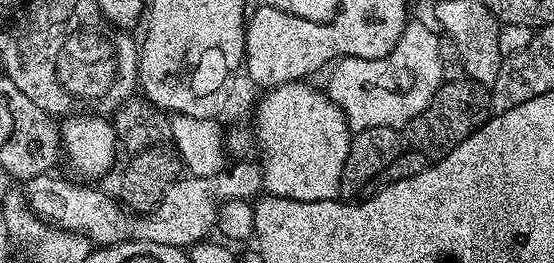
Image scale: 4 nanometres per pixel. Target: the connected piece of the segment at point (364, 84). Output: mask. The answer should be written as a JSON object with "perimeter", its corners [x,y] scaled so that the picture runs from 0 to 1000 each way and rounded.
{"perimeter":[[[740,84],[731,99],[731,125],[720,144],[720,160],[711,175],[697,213],[691,221],[677,221],[675,228],[664,228],[662,221],[641,221],[639,213],[621,217],[599,247],[597,270],[601,278],[594,289],[594,335],[590,331],[590,361],[594,376],[606,380],[608,399],[616,411],[616,426],[623,437],[623,460],[628,464],[632,490],[639,506],[662,494],[670,479],[699,479],[700,487],[713,487],[718,494],[729,490],[735,464],[742,464],[742,449],[749,449],[749,433],[756,433],[756,418],[764,418],[771,403],[771,388],[778,388],[778,373],[789,350],[789,338],[796,331],[800,308],[796,300],[794,274],[794,221],[792,221],[792,152],[791,125],[773,106],[767,91],[751,91],[751,84]]]}

